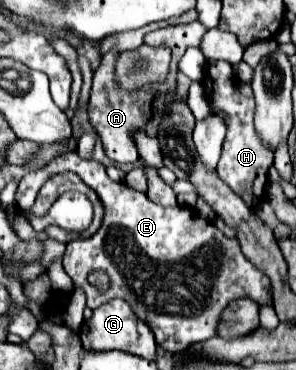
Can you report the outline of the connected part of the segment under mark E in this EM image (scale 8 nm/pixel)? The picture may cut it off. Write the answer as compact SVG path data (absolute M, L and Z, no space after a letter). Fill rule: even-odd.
M68 152L64 156L54 158L42 170L28 172L18 186L16 204L22 210L28 210L34 204L34 198L36 198L38 190L42 188L42 184L50 176L60 174L64 170L78 174L84 180L84 184L88 184L98 194L98 198L102 200L102 206L104 206L104 220L102 220L102 226L96 230L96 234L92 234L86 240L68 242L66 254L64 254L64 270L74 280L74 286L82 288L86 292L86 306L88 308L94 310L112 298L124 298L130 304L132 312L142 322L146 322L150 326L152 334L156 336L156 344L162 350L180 352L180 350L188 348L188 344L208 340L216 334L218 316L228 306L230 300L250 296L258 304L268 302L270 280L260 268L256 268L250 260L246 260L246 256L240 250L238 238L224 236L210 220L202 218L194 208L180 206L180 204L176 204L172 208L162 208L162 206L150 202L144 192L132 190L124 182L112 182L106 176L106 168L100 162L82 160L76 152ZM96 270L102 270L108 274L108 278L110 278L108 290L100 290L94 284L90 286L86 282L86 276Z

